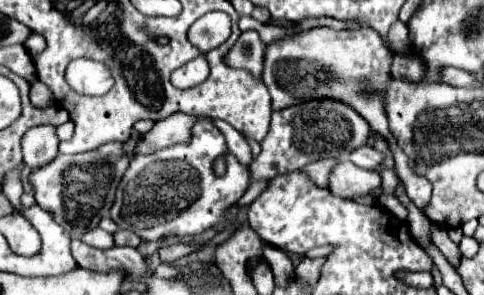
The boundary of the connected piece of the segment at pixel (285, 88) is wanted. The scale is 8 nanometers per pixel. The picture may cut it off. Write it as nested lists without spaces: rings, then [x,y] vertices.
[[[312,27],[304,29],[302,33],[288,33],[282,39],[266,45],[262,81],[270,91],[272,111],[280,111],[314,97],[338,97],[338,101],[348,101],[348,105],[356,109],[370,123],[370,127],[388,141],[394,153],[396,173],[404,181],[408,197],[416,203],[416,207],[422,209],[430,199],[430,183],[408,169],[406,155],[396,145],[388,129],[388,119],[384,115],[382,93],[390,75],[392,59],[394,55],[384,45],[382,35],[370,27],[358,27],[348,31]]]

